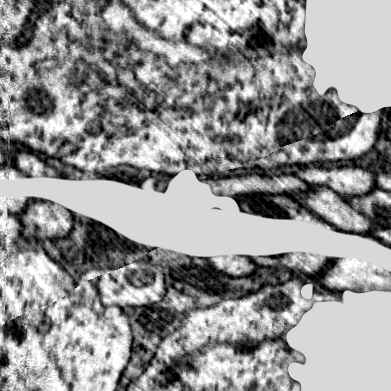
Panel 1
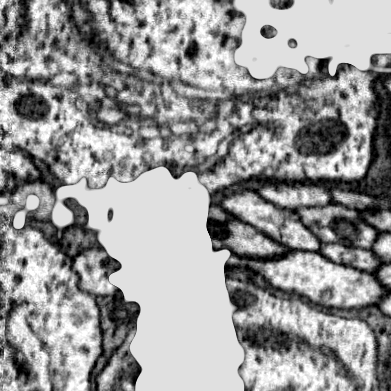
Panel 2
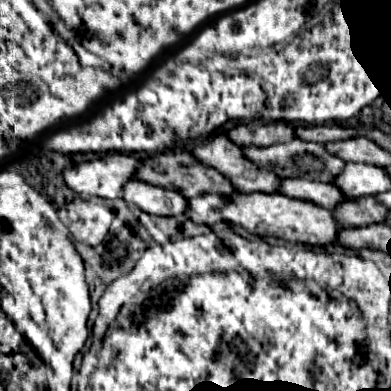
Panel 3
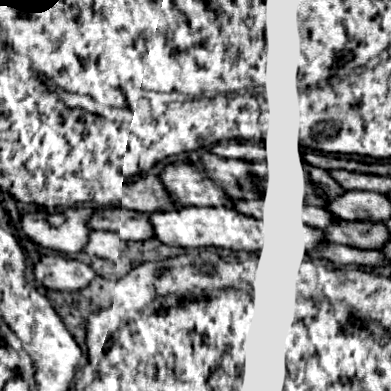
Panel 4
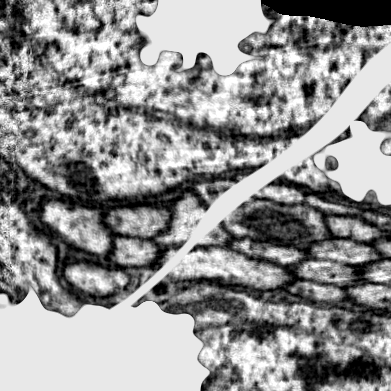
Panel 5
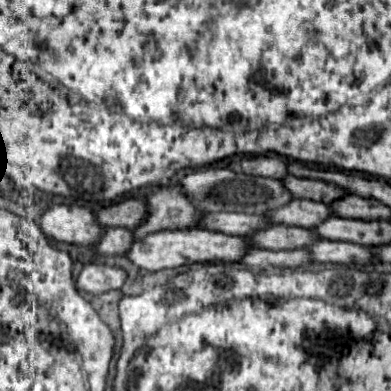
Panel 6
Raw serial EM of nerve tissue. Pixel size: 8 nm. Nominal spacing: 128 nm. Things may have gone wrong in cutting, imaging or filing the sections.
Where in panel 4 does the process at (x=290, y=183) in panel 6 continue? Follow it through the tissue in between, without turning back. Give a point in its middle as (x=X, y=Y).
(x=386, y=185)

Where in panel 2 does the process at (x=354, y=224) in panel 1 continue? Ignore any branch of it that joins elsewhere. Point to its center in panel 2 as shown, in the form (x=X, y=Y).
(x=285, y=227)

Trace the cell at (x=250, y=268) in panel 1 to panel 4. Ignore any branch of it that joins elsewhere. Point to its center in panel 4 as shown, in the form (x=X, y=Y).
(x=127, y=225)

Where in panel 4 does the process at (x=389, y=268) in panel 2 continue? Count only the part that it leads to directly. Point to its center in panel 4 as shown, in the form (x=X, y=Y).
(x=365, y=236)

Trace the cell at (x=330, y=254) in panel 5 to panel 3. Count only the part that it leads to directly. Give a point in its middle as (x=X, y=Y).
(x=358, y=180)

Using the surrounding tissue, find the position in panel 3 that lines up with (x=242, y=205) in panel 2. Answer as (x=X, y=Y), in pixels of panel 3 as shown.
(x=231, y=157)

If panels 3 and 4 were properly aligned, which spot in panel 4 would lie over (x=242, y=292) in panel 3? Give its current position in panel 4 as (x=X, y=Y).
(x=230, y=317)

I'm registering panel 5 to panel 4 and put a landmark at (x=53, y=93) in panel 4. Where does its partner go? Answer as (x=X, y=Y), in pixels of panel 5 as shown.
(x=88, y=88)

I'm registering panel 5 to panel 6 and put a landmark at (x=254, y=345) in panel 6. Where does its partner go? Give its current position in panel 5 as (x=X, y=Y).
(x=244, y=364)

